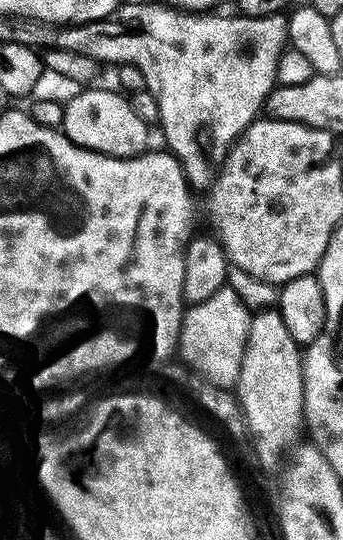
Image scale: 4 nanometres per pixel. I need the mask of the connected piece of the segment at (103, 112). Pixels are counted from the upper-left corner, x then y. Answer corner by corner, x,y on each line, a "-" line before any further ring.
95,90
80,91
83,92
80,96
73,97
69,102
66,101
63,109
63,127
61,129
63,135
70,138
79,148
84,148
109,158
117,158
118,160
137,158
148,151
147,132
149,132
149,125
141,122
141,118
137,118
137,110
133,110
130,99
115,90
110,90
111,92
91,91

